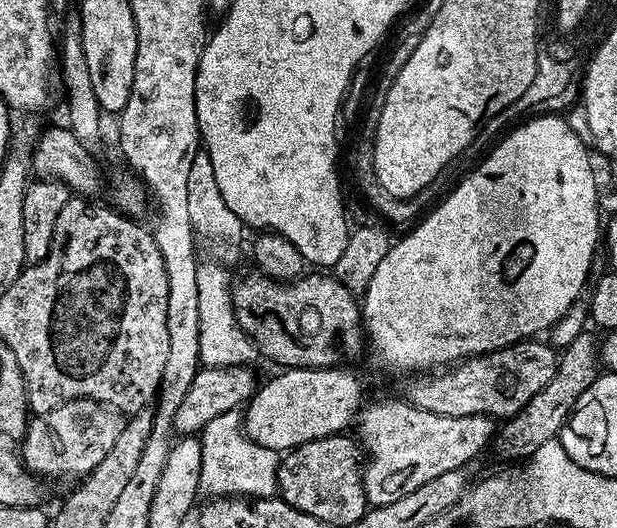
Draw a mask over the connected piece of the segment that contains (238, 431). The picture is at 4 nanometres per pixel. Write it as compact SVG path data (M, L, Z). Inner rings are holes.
M227 410L227 414L219 414L207 422L207 426L199 433L203 466L199 470L201 492L206 497L215 496L243 496L246 498L267 498L278 495L277 491L277 465L279 453L267 450L267 446L259 446L259 442L245 433L245 421L238 410Z

